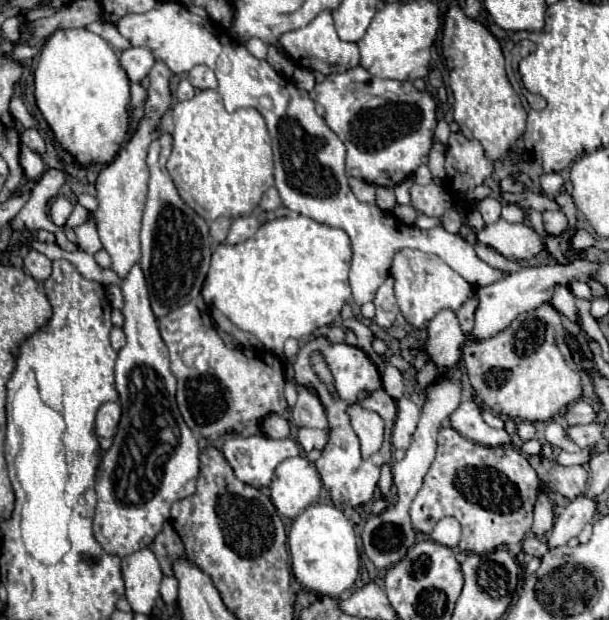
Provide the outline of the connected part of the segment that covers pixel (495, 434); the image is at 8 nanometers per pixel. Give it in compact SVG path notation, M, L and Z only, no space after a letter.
M467 380L462 382L461 403L455 409L455 413L451 413L451 427L459 435L473 439L481 445L489 445L489 447L507 445L511 441L507 431L505 429L493 429L481 419L481 407L475 403L469 390L466 390L463 395L463 386L471 386L471 384Z

